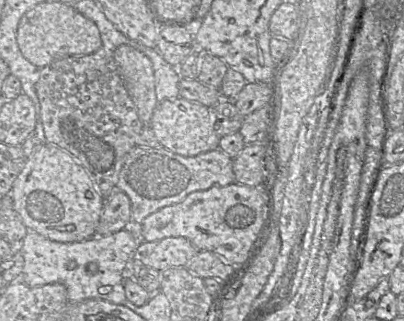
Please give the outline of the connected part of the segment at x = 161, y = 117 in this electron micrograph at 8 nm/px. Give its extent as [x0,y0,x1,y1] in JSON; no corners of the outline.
[149,97,221,156]

